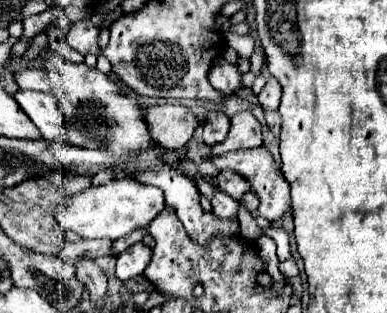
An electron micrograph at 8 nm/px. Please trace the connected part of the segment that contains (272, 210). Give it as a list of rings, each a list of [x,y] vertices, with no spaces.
[[[258,146],[258,148],[246,148],[246,150],[236,150],[236,152],[224,152],[220,156],[210,154],[206,160],[210,160],[218,170],[234,170],[236,174],[244,176],[250,182],[252,192],[260,198],[260,206],[258,206],[258,216],[276,222],[282,220],[290,208],[292,208],[292,198],[290,198],[290,184],[284,178],[282,170],[278,168],[274,156],[270,154],[270,150],[266,146]]]

